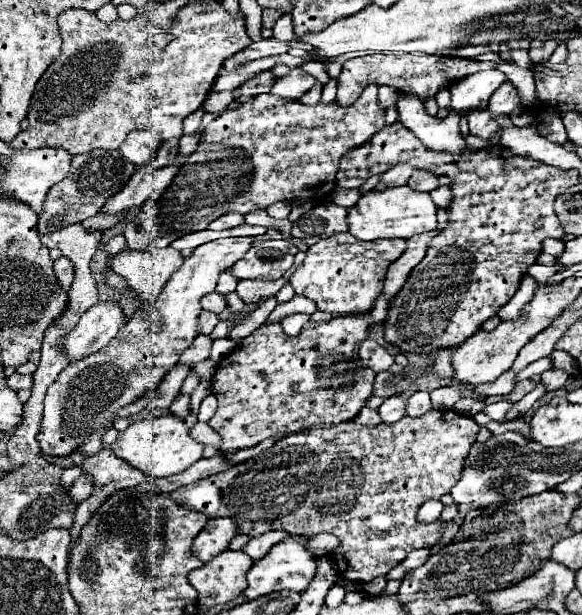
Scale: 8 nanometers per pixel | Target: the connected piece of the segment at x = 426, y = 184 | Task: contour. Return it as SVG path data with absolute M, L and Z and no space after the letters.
M415 170L411 180L409 180L409 186L415 188L415 190L421 190L421 192L431 192L435 188L439 188L439 182L437 182L437 176L429 170Z

